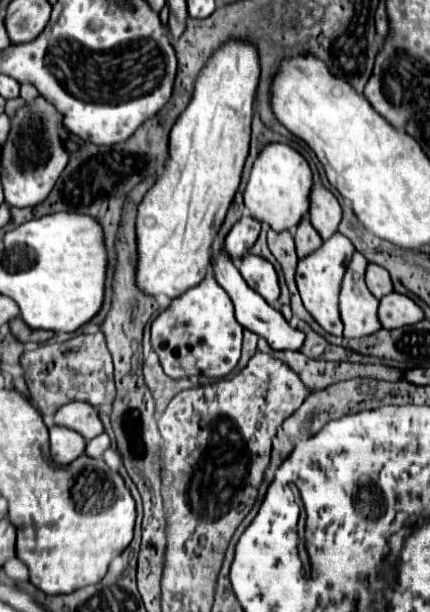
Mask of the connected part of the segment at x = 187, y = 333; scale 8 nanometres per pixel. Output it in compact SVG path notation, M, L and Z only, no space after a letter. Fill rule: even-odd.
M214 275L174 299L166 311L152 321L152 349L156 351L164 373L180 377L226 377L240 359L244 327L234 317L234 305Z

